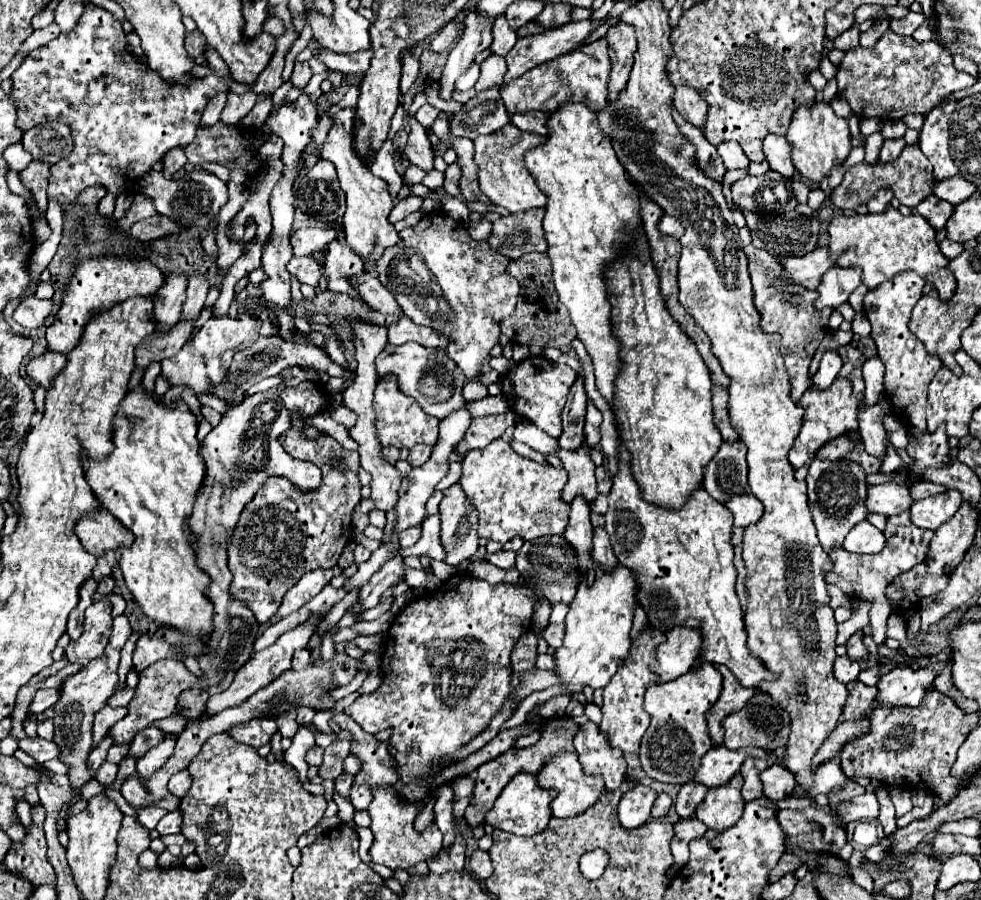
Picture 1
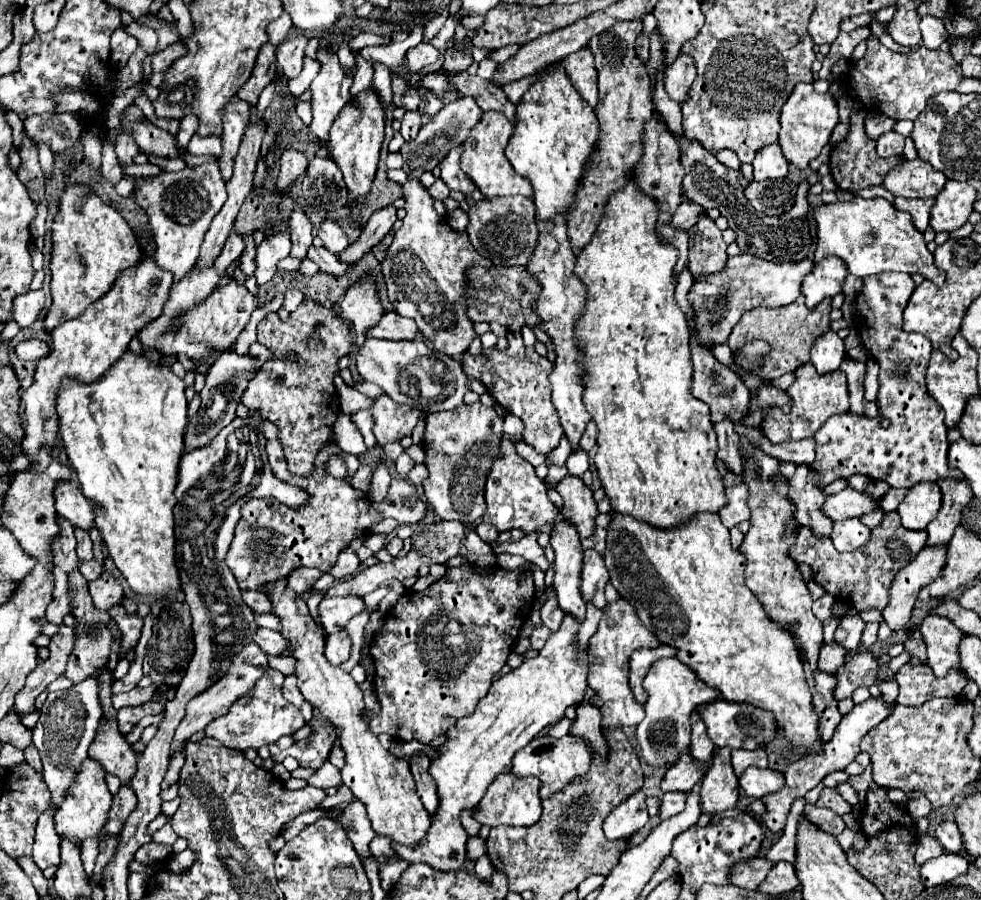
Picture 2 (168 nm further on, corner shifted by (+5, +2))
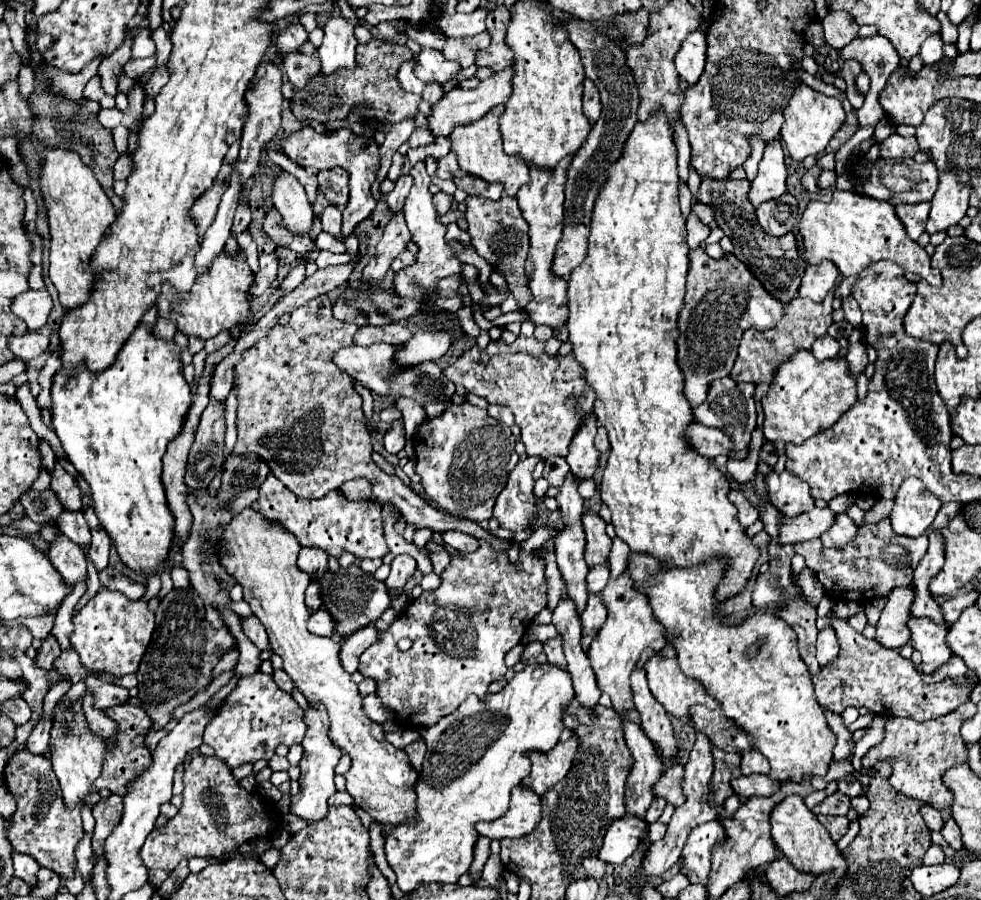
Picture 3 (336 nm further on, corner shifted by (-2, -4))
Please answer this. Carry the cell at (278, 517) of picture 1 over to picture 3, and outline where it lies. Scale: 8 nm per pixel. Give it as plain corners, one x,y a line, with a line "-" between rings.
269,475
259,487
259,497
253,507
257,507
263,517
279,521
289,533
297,537
301,545
321,547
333,557
339,557
343,551
349,551
359,559
381,559
389,553
383,535
381,505
377,501
349,501
339,489
331,491
323,499
309,501
293,495
279,479

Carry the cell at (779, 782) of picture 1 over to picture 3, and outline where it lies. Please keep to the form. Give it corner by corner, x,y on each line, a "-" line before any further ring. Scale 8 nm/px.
741,775
737,779
733,779
731,787
737,795
749,799
753,795
773,795
779,789
779,781
771,779
767,775

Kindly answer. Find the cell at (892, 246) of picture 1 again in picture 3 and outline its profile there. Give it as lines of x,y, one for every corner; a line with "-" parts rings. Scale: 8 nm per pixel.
837,189
829,203
807,203
799,221
799,233
803,237
803,253
809,265
817,265
821,263
821,259
829,259
837,265
843,277
849,277
859,275
867,265
875,261
891,259
905,271
923,277
929,285
941,285
939,269
933,269
929,265
929,255
925,253
925,249
905,235
903,223
897,219
893,205
887,201
875,201
853,191

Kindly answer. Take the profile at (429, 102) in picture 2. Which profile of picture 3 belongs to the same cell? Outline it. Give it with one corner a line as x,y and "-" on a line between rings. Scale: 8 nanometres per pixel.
427,83
425,89
423,89
423,99
429,101
431,105
435,105
439,99
443,97
443,91
439,87
439,83

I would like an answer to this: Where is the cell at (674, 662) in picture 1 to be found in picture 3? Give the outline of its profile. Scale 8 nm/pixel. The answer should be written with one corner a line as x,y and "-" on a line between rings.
635,669
633,671
631,689
633,689
635,709
639,711
641,729
645,731
647,739
653,745
659,747
663,757
675,759
677,753
679,753
679,745
677,745
677,739
673,735
671,721
669,721
665,709
661,707
661,703
655,701
655,697
649,691
649,687
645,685
645,671
643,669

